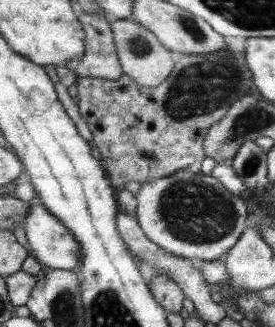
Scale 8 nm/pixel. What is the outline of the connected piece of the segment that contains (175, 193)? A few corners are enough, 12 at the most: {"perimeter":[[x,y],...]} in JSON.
{"perimeter":[[189,168],[145,181],[135,217],[174,256],[218,260],[246,202]]}

